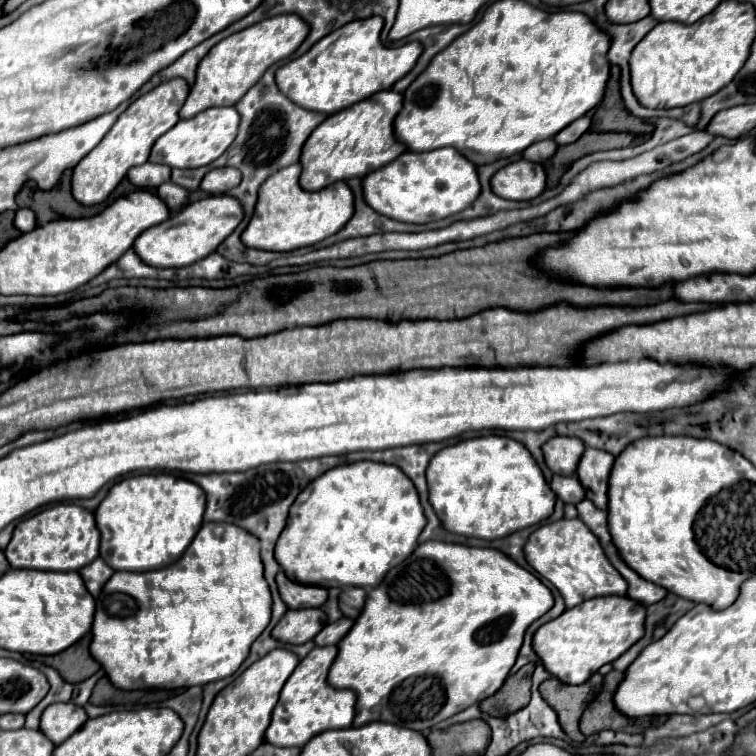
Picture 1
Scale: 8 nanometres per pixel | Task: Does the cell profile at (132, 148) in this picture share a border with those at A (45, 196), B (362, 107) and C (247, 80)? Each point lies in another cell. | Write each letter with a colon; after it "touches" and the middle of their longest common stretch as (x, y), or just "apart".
A: touches (75, 198)
B: apart
C: touches (183, 103)

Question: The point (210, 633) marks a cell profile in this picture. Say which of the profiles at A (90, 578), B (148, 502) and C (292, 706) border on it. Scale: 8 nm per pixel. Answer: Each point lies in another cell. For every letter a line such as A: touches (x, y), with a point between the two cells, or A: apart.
A: touches (103, 585)
B: touches (166, 565)
C: apart

